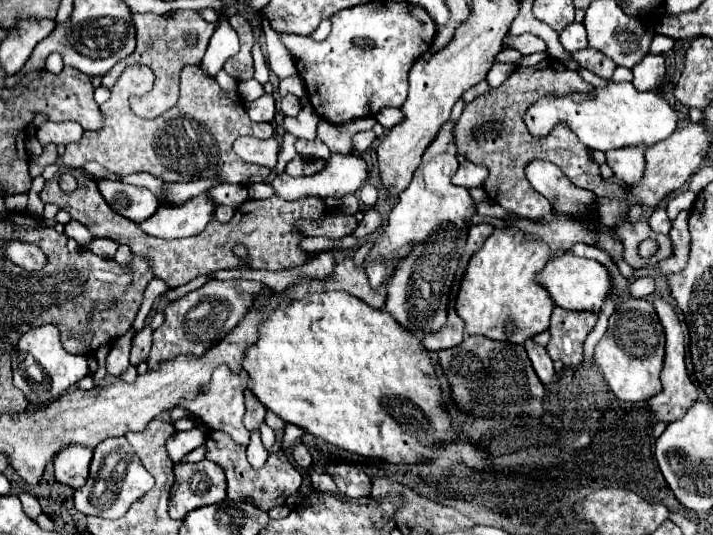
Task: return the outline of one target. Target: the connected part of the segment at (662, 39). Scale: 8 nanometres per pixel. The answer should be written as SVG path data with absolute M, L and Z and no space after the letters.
M655 34L650 47L650 53L653 54L665 54L670 50L673 50L677 41L673 38L665 35Z

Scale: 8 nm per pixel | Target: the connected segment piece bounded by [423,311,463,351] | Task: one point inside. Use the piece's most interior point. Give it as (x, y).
(452, 335)

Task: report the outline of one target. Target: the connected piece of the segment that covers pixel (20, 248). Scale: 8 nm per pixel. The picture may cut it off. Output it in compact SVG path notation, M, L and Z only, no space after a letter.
M8 241L5 257L26 271L39 271L47 264L47 258L39 247L22 241Z

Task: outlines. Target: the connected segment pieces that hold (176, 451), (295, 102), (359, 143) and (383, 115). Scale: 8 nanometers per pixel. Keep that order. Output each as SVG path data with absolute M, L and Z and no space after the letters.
M199 429L191 431L177 431L167 439L167 453L173 463L179 463L187 453L191 453L195 447L205 443L205 433Z
M285 95L285 97L281 99L281 111L283 111L283 115L287 115L287 117L299 115L299 111L301 111L299 99L297 99L295 95Z
M373 131L357 133L357 135L353 137L353 149L357 149L357 151L367 151L367 149L373 145L375 139L377 139L377 135L375 135Z
M386 107L375 115L377 122L381 123L385 129L391 129L405 118L402 111L393 107Z

